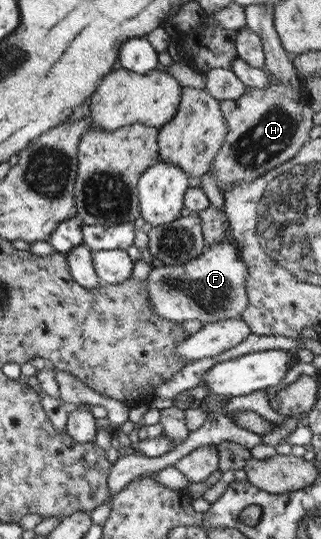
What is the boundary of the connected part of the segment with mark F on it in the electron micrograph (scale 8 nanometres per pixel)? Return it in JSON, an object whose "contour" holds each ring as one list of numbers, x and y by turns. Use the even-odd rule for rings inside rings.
{"contour":[[223,240,208,245,189,261,173,265,155,264,146,277,146,295,152,311,164,320,200,321,202,324,239,317,248,305,244,287,246,265,233,243]]}

